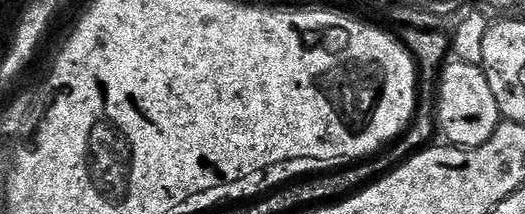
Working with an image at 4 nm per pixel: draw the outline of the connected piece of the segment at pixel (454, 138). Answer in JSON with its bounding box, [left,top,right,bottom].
[435,59,503,149]

